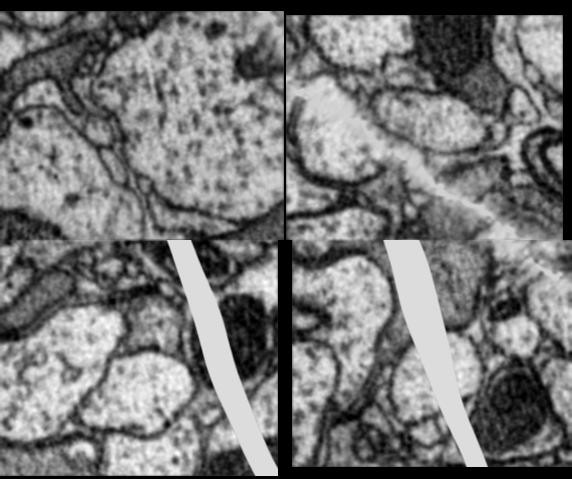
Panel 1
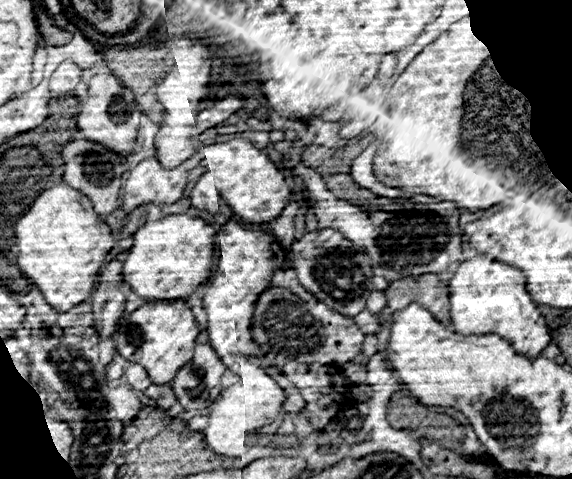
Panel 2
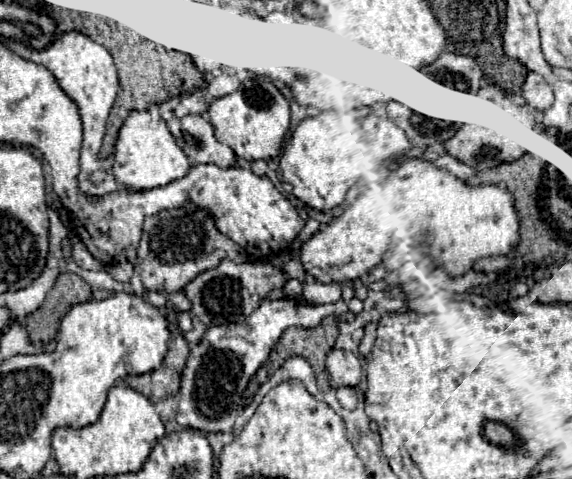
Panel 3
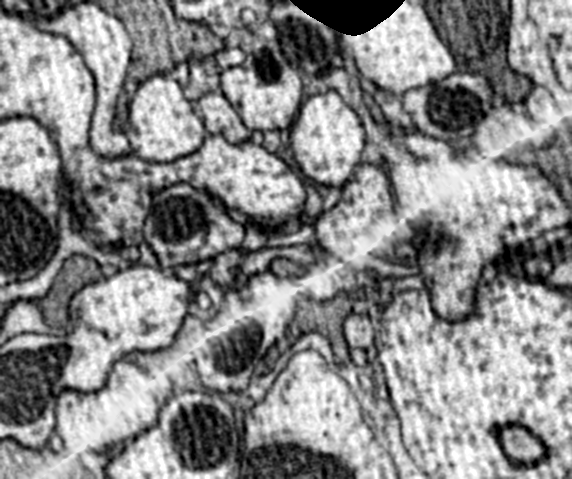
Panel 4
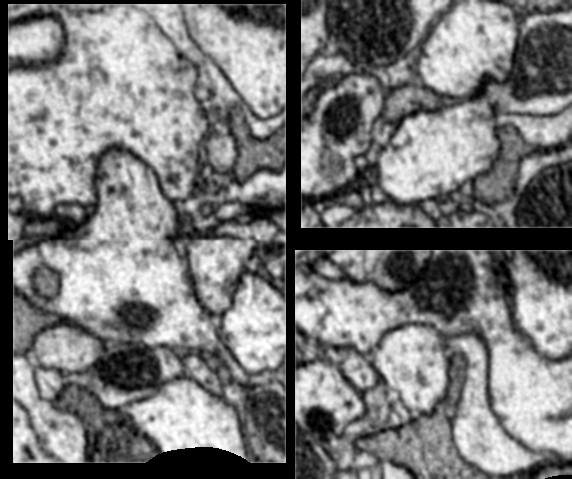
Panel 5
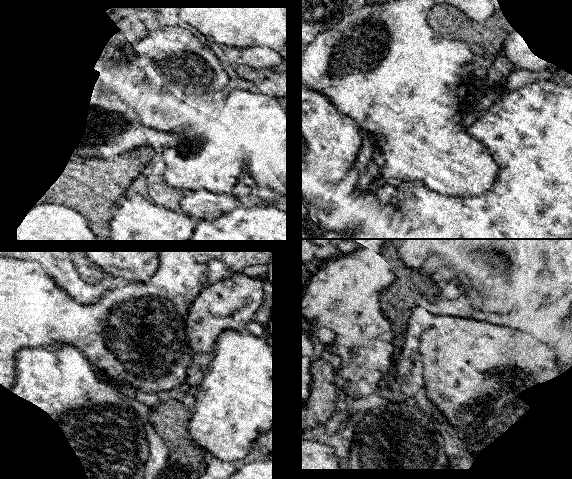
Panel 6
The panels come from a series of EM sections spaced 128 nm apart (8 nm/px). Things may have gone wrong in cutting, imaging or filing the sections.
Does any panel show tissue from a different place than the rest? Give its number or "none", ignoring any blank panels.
none

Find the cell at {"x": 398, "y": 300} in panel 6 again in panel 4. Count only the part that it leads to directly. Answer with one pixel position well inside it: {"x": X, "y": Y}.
{"x": 328, "y": 317}

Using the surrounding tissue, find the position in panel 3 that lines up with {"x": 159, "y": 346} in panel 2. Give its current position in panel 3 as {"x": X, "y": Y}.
{"x": 241, "y": 115}

